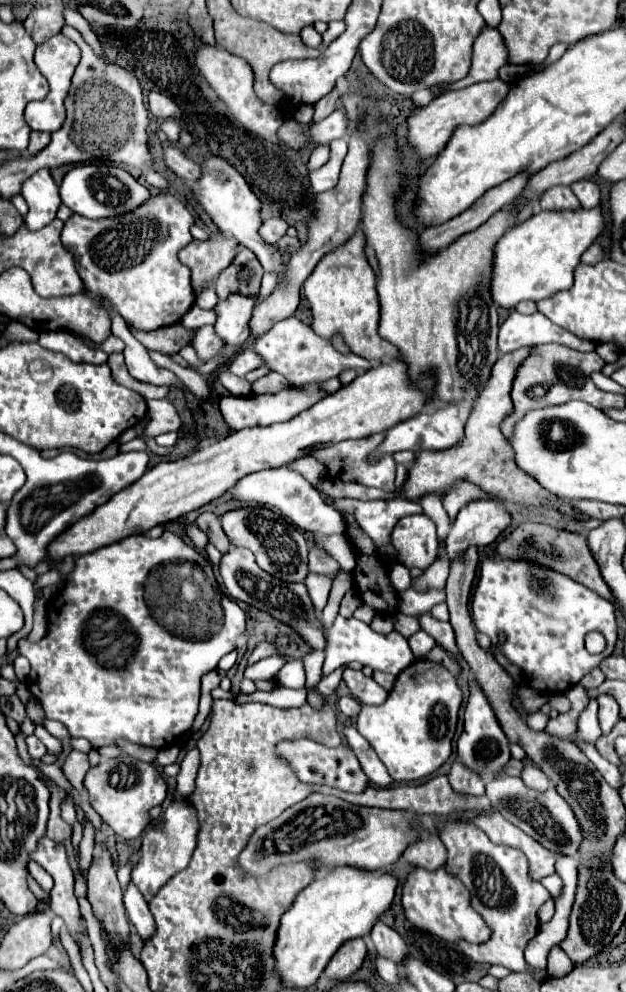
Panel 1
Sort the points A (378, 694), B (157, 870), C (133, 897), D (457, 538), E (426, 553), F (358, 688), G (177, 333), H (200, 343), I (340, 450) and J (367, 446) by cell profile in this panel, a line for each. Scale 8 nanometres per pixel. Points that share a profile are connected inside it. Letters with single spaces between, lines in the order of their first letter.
A F
B
C
D
E
G
H
I J

